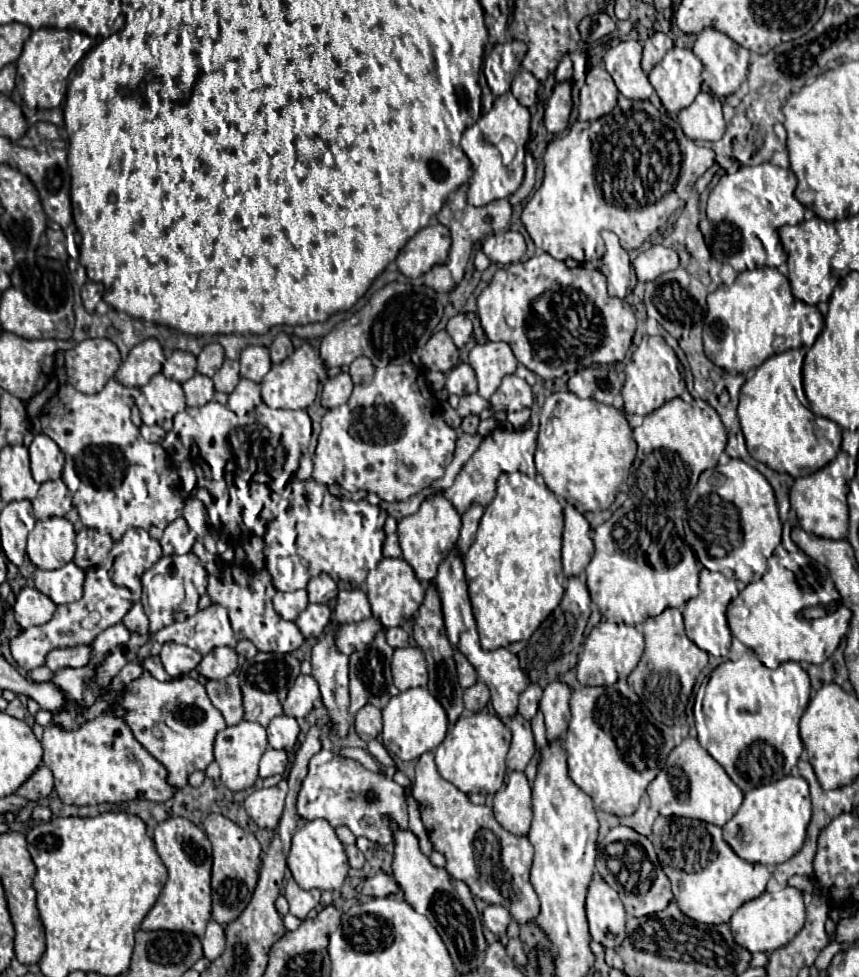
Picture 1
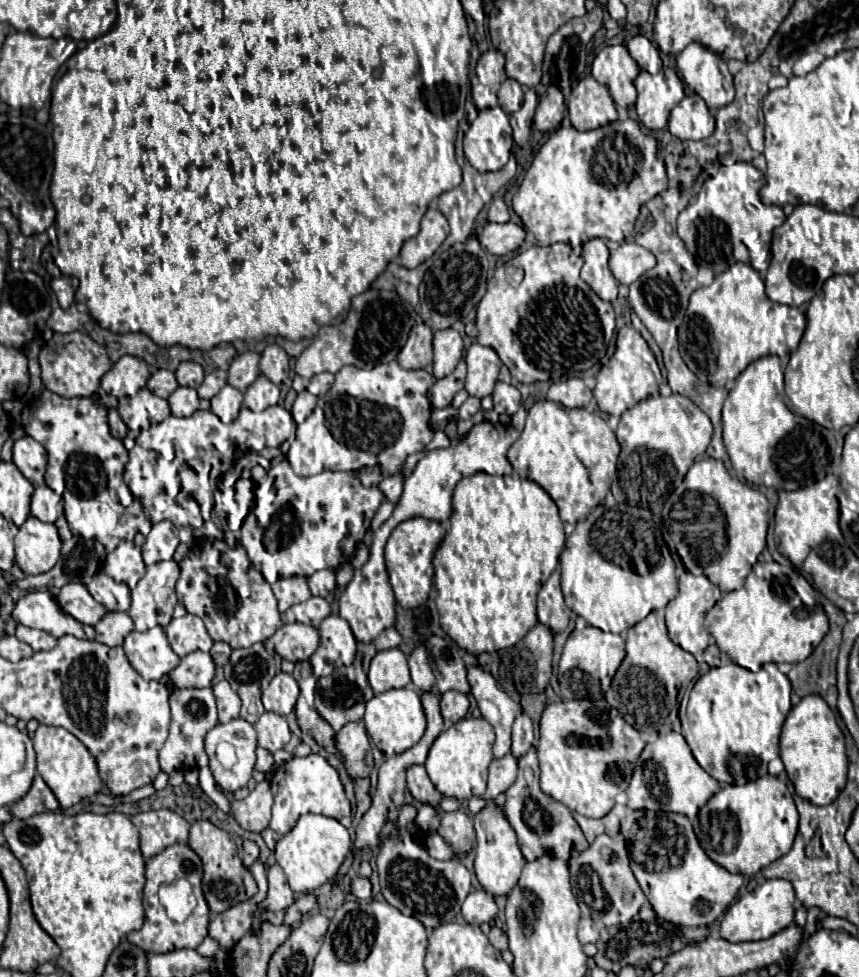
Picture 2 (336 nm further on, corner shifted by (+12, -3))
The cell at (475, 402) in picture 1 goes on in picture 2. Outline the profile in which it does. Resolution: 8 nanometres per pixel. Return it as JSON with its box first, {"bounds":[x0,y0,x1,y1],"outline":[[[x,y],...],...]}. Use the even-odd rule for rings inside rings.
{"bounds":[458,398,480,420],"outline":[[[468,398],[468,400],[458,408],[458,420],[470,420],[478,410],[480,410],[480,400],[478,400],[478,398]]]}

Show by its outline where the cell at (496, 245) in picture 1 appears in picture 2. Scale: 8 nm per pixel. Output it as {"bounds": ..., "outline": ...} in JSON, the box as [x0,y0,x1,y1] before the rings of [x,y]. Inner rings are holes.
{"bounds":[480,222,526,256],"outline":[[[504,222],[504,224],[486,224],[484,232],[480,236],[480,244],[494,256],[504,256],[508,252],[514,252],[526,232],[524,228],[516,226],[514,222]]]}

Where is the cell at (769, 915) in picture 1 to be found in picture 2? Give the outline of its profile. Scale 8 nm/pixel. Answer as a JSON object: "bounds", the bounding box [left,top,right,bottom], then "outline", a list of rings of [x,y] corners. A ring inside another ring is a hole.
{"bounds":[720,880,794,942],"outline":[[[766,880],[756,886],[752,892],[740,896],[724,914],[720,924],[720,936],[728,942],[746,942],[746,940],[764,940],[784,930],[794,920],[794,888],[788,880]]]}

